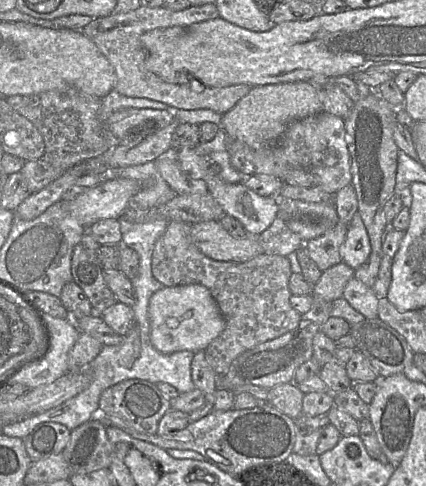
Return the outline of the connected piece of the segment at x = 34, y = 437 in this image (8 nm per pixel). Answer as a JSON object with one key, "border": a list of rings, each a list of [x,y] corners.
{"border":[[[40,423],[23,439],[26,452],[32,462],[62,453],[70,434],[71,431],[62,424]]]}

